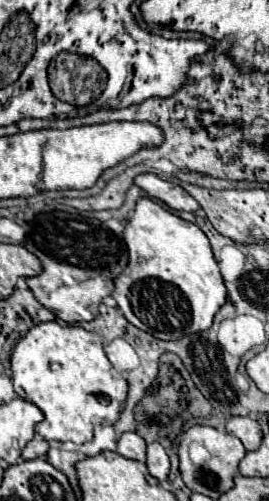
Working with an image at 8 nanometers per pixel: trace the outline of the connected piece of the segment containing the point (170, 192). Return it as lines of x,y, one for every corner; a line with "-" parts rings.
144,173
138,175
134,179
134,185
138,185
142,191
146,191
150,197
166,203
170,209
174,211
196,211
200,205
194,201
194,197
190,197
190,193
186,193
182,187
164,181
160,177
156,177
154,173

